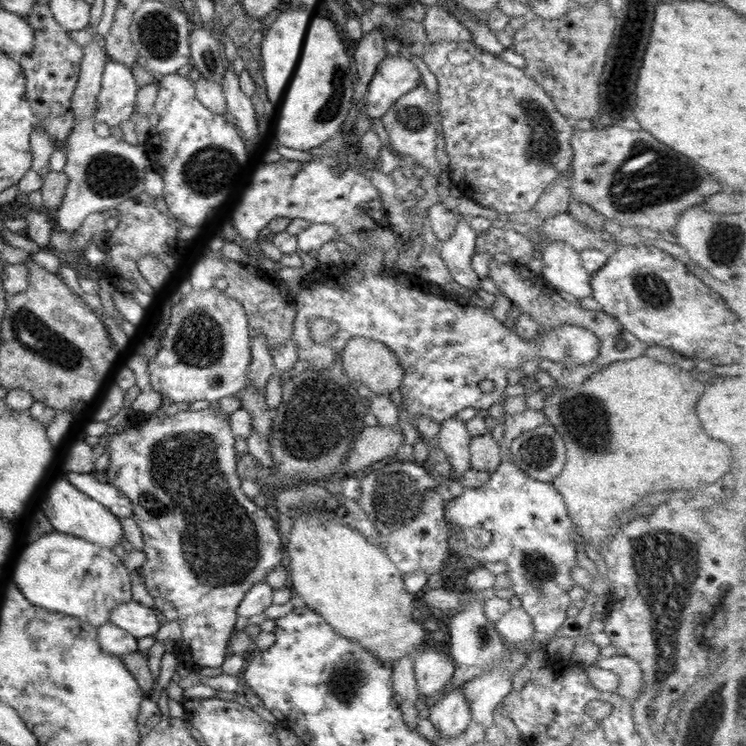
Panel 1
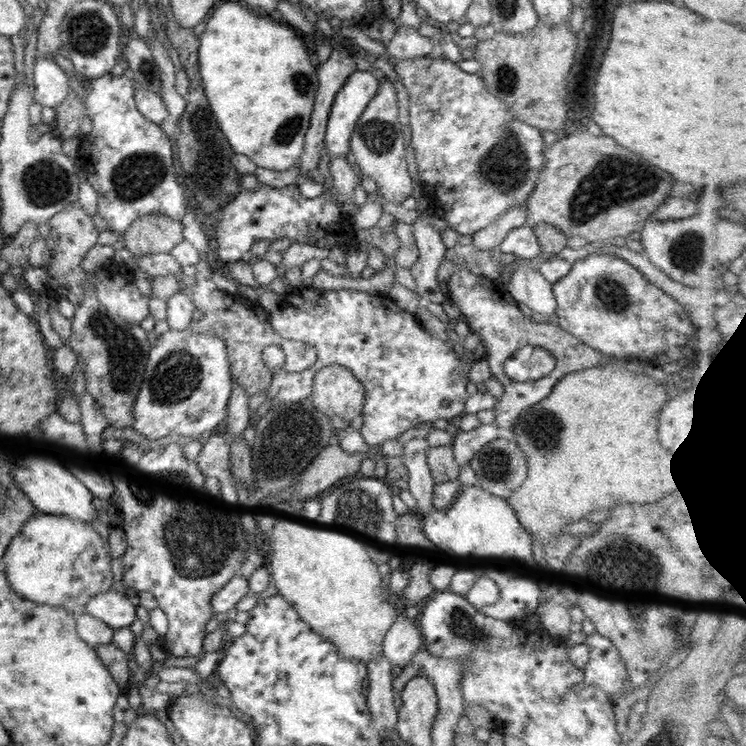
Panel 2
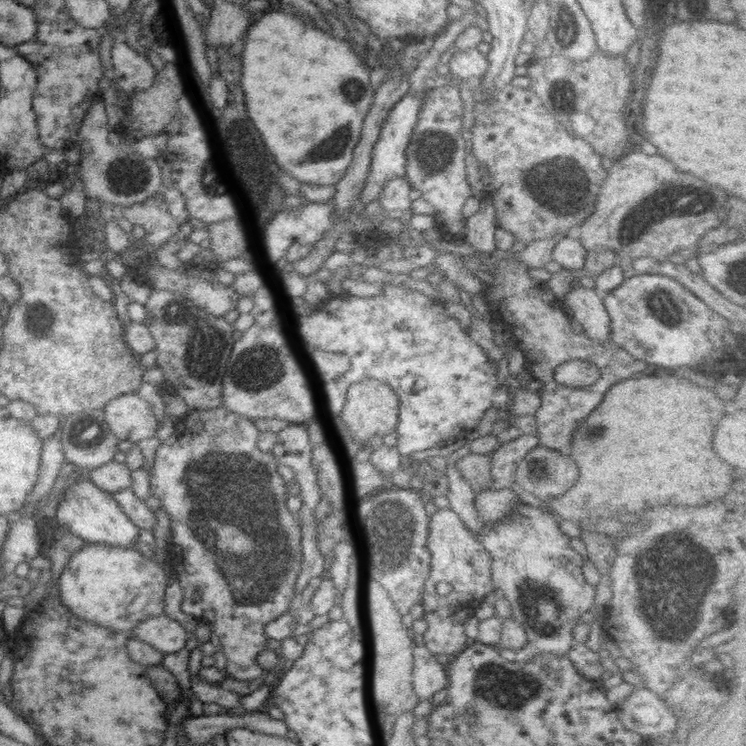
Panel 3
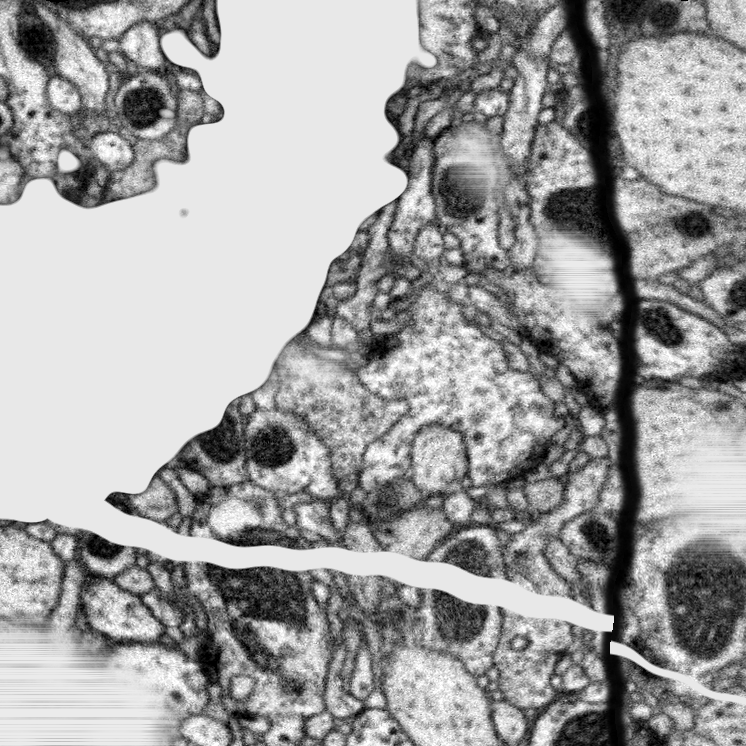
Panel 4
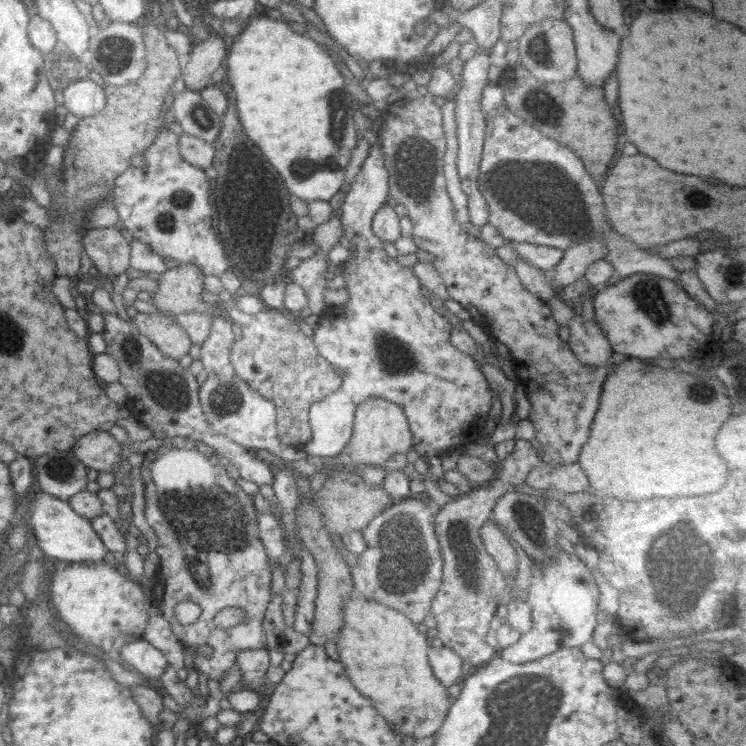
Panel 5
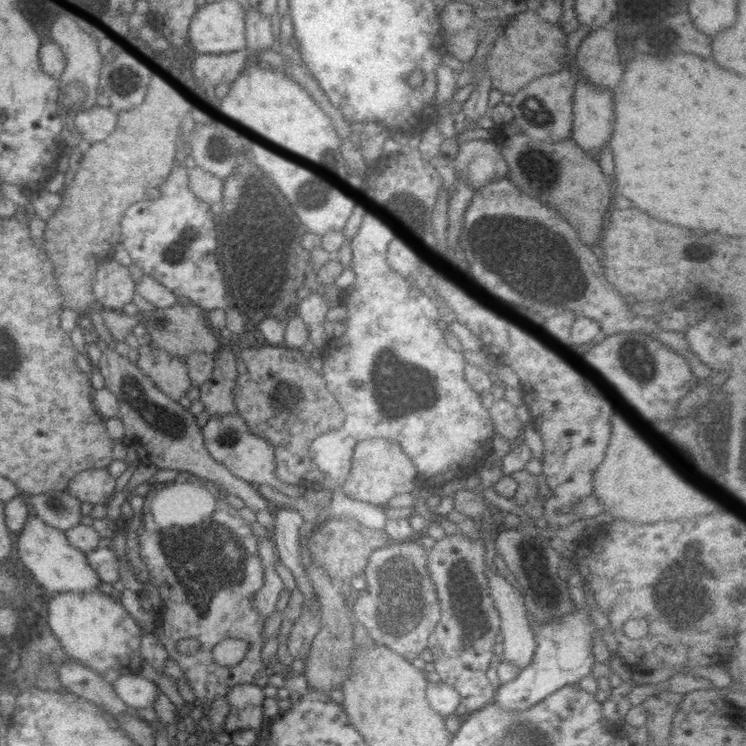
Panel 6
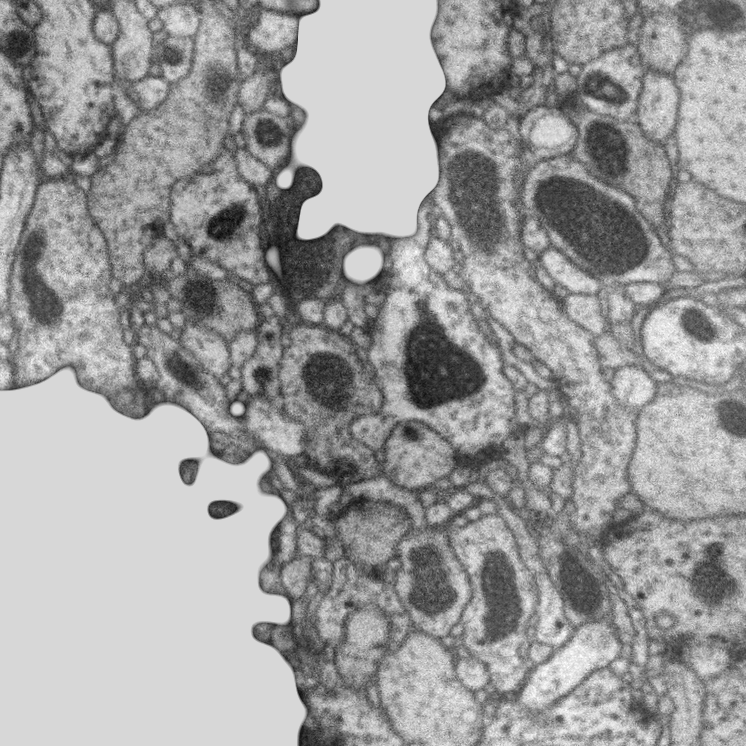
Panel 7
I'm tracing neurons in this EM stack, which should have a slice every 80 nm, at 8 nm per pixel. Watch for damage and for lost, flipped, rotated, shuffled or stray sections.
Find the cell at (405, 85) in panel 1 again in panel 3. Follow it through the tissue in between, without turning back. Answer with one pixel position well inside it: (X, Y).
(388, 154)

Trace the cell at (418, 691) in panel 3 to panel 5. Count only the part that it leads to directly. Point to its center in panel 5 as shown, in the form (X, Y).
(445, 665)

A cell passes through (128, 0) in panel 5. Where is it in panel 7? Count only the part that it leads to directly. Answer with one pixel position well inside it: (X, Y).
(182, 21)

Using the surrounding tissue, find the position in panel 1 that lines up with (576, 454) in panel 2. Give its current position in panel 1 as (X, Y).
(619, 440)

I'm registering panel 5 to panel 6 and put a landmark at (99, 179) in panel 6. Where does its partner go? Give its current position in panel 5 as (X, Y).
(91, 149)

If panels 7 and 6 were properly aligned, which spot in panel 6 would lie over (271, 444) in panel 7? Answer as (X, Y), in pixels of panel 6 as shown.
(232, 470)

